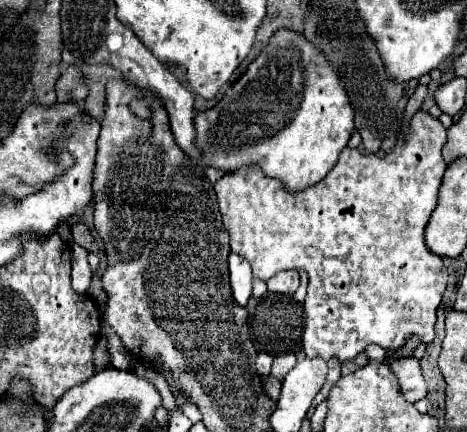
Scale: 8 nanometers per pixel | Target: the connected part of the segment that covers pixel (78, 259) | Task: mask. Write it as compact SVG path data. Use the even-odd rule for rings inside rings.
M72 244L72 288L78 294L86 294L92 278L92 270L86 256L88 252L82 246Z

